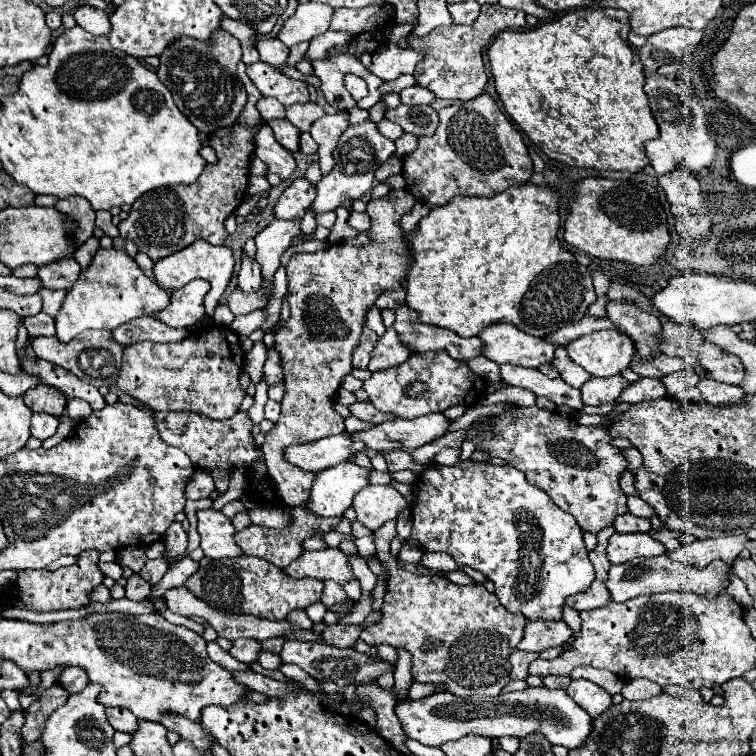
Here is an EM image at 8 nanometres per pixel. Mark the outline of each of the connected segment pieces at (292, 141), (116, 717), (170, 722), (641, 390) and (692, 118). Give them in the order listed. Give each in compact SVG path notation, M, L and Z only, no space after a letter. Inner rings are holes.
M271 120L267 124L273 128L275 138L283 148L287 148L289 152L299 150L299 130L289 120Z
M107 708L107 720L119 732L133 734L135 728L139 728L139 720L135 718L135 714L127 712L125 708Z
M167 714L163 716L161 724L167 728L167 730L173 730L177 732L183 740L191 740L191 744L195 744L195 748L199 752L209 752L211 750L211 742L207 740L207 734L205 730L201 728L201 724L197 722L191 722L183 716L175 716L175 714Z
M641 378L639 382L631 384L631 388L627 388L627 392L623 392L623 396L617 402L637 404L643 400L657 400L657 398L665 398L665 396L667 396L667 390L661 380Z
M657 74L647 76L645 92L649 96L651 112L659 124L659 132L661 132L657 140L651 140L645 144L647 156L649 156L651 166L655 168L657 176L669 174L675 170L675 166L679 162L685 162L687 168L697 178L701 178L701 172L705 168L709 168L711 162L715 162L715 152L717 152L717 144L709 136L709 130L705 124L703 106L699 104L699 100L695 96L687 94L675 80L665 78L665 76L657 76Z

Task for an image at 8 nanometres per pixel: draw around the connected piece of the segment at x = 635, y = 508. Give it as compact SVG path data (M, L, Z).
M627 496L627 506L629 512L635 516L643 518L651 518L652 516L655 516L654 509L639 496Z

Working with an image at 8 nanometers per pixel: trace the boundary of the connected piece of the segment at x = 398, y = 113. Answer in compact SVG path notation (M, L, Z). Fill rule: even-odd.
M401 104L385 112L385 118L399 124L407 134L413 136L433 136L439 126L439 114L431 106L407 106Z

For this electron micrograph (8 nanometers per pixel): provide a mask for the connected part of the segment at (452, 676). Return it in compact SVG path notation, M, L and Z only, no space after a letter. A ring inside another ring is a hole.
M395 522L383 524L375 532L375 548L377 548L377 558L379 562L387 564L389 568L389 580L387 580L387 592L385 592L385 602L383 602L383 620L379 624L371 624L371 628L363 628L361 638L367 644L381 644L387 642L395 648L403 646L413 654L413 668L411 676L415 682L435 682L435 684L445 684L447 692L457 694L457 696L473 696L473 694L483 694L483 696L499 696L501 690L517 678L527 678L527 666L539 658L535 652L523 652L517 648L521 636L523 636L523 626L527 622L525 616L507 612L503 604L499 604L499 598L493 592L487 592L485 586L481 584L469 584L469 586L457 586L453 582L447 582L445 578L439 576L419 576L407 570L397 568L397 558L393 558L385 550L385 542L391 542L397 536L395 532Z

